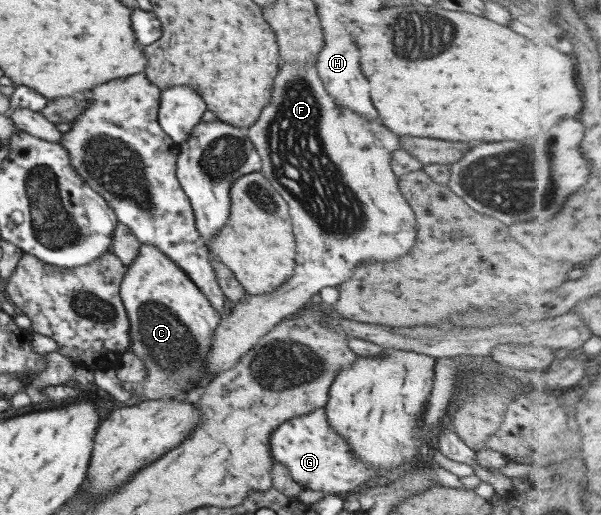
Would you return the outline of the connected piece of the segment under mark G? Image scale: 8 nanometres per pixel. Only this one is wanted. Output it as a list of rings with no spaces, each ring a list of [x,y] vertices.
[[[316,408],[314,413],[294,417],[278,425],[270,435],[269,446],[273,463],[284,464],[290,477],[304,490],[349,494],[354,487],[364,485],[364,481],[373,477],[372,469],[366,469],[366,465],[362,465],[355,453],[350,451],[351,445],[328,427],[324,408]]]

